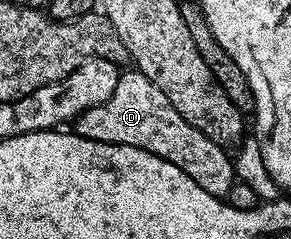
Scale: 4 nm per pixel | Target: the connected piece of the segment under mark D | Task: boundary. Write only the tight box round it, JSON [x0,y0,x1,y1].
[73,70,237,198]

